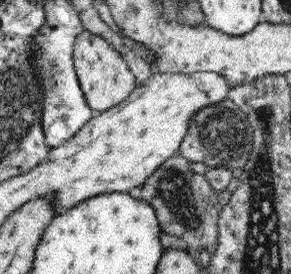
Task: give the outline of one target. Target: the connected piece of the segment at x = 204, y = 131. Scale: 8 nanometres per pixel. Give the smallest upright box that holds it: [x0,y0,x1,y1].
[179,99,253,170]

